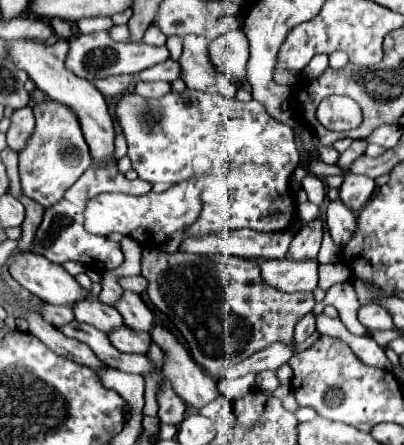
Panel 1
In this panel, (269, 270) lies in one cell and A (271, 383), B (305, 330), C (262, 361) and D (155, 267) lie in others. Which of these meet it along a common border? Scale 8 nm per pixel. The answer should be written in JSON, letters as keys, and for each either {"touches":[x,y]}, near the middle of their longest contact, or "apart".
{"A":"apart","B":"apart","C":"apart","D":{"touches":[274,288]}}

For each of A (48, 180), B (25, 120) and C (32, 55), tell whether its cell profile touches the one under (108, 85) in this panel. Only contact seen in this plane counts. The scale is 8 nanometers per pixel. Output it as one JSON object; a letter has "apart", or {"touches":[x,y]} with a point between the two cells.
{"A":"apart","B":"apart","C":{"touches":[98,90]}}

